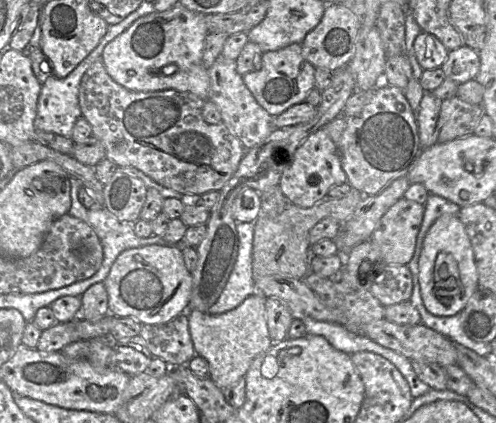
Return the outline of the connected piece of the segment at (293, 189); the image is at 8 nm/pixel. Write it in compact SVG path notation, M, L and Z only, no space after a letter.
M324 129L309 135L297 148L290 167L282 174L279 186L288 200L301 207L311 208L328 197L330 188L347 181L337 145Z

